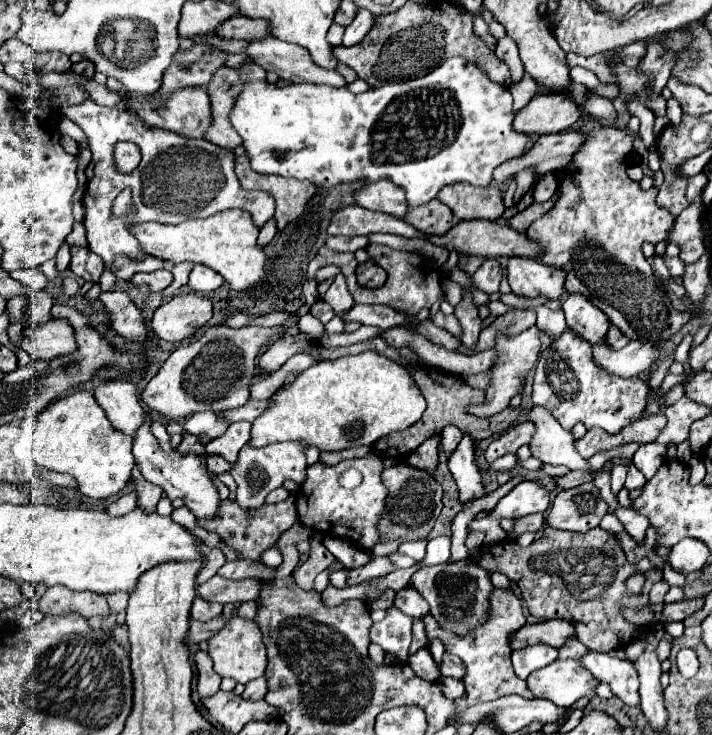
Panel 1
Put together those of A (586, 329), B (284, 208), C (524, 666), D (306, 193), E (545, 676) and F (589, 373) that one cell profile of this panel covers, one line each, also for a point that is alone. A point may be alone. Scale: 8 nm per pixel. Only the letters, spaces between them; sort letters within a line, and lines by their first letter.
A
B D
C
E
F

